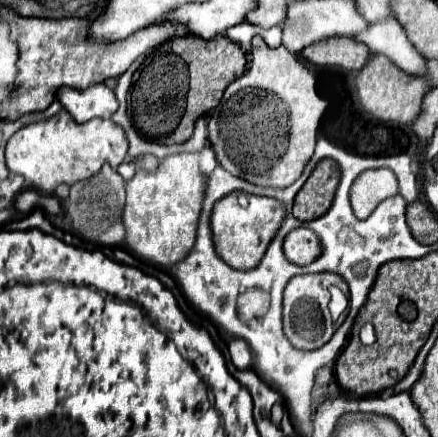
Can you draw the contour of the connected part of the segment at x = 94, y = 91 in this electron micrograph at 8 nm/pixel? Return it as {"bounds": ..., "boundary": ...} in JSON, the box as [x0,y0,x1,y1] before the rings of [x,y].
{"bounds":[56,84,118,124],"boundary":[[[96,84],[80,92],[74,88],[60,88],[56,98],[80,124],[90,118],[110,118],[118,108],[116,96],[106,84]]]}

